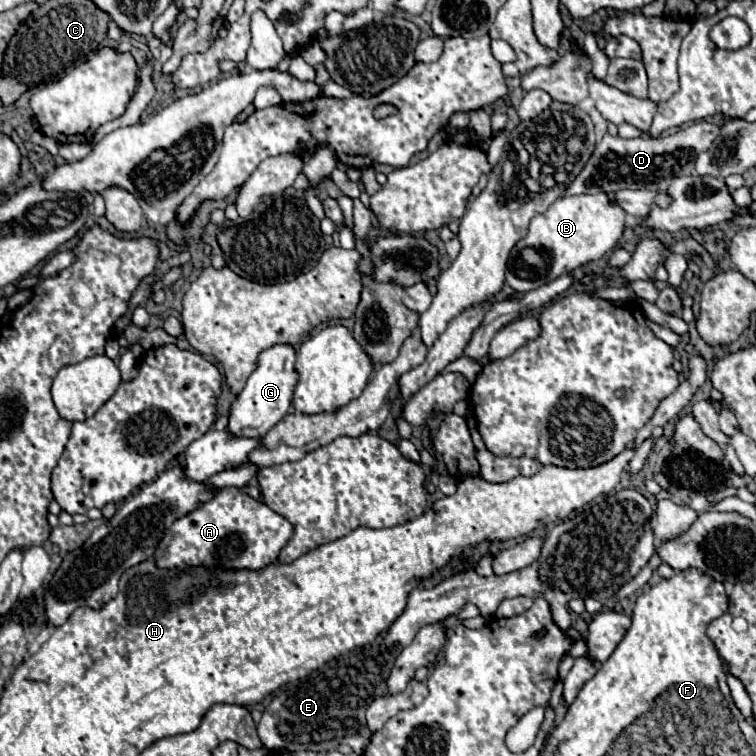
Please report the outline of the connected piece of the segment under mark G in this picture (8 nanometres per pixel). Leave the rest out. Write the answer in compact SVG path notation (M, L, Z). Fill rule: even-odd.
M276 345L260 353L256 371L248 377L244 389L234 397L230 405L228 433L232 437L260 439L288 413L290 403L292 403L294 385L296 385L294 359L296 359L296 351L292 345Z

